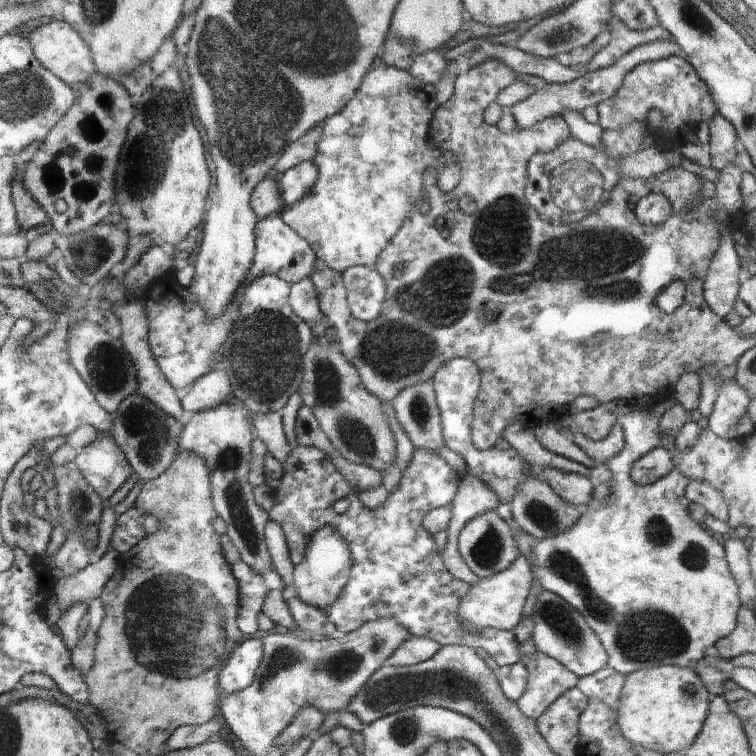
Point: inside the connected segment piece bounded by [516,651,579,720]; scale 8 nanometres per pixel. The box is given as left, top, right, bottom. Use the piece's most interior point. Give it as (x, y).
(547, 679)

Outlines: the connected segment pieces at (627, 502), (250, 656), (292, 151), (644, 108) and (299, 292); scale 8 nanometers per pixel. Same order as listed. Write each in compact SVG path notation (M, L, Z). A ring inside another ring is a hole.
M670 395L658 403L655 406L655 409L650 410L650 412L640 412L640 410L632 408L631 404L628 402L610 401L605 404L599 404L596 408L572 415L573 426L585 437L591 438L593 441L597 442L602 442L608 438L610 431L617 423L616 416L620 416L619 424L622 424L621 427L625 436L625 445L614 458L611 458L606 463L606 466L613 474L613 477L610 480L611 495L607 498L604 505L600 505L593 501L593 503L587 507L582 507L581 517L577 519L576 524L569 531L566 531L561 535L540 539L538 544L534 546L532 552L534 561L531 562L528 560L531 569L533 570L533 575L540 580L542 588L563 598L572 608L575 608L584 617L587 625L596 633L596 636L600 639L602 646L604 646L605 651L607 652L608 666L624 676L631 672L639 671L640 669L649 669L660 665L676 665L679 667L693 668L698 661L701 661L706 656L706 650L708 650L710 646L715 646L716 641L719 641L721 638L726 638L735 629L737 614L743 606L738 597L738 585L728 568L725 548L708 533L708 528L703 524L692 520L692 517L689 515L687 506L690 502L685 495L686 487L690 481L689 478L686 478L678 469L674 468L665 477L662 477L649 485L636 484L632 480L631 470L634 462L641 456L654 450L656 447L662 446L662 434L659 429L659 420L661 419L663 412L674 404L676 404L676 400L673 395Z
M252 638L251 640L244 640L241 644L233 650L229 655L229 661L221 667L219 674L219 686L222 694L231 695L232 693L239 693L244 690L254 680L256 671L258 670L261 658L263 655L263 642L259 638Z
M322 125L312 127L297 141L291 142L276 161L271 173L281 175L304 161L313 161L321 139Z
M674 55L641 63L628 72L616 94L600 104L601 125L604 129L622 129L634 121L648 124L650 110L660 110L664 114L664 121L659 128L662 132L678 128L682 132L682 128L686 130L686 126L699 126L699 123L711 121L718 114L708 87L694 67L686 58Z
M310 277L303 278L300 282L290 287L289 303L297 317L310 324L316 320L323 320L319 309L317 292Z

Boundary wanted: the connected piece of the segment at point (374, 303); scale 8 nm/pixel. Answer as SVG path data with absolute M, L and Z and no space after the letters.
M357 264L341 274L351 315L362 322L374 320L385 299L385 284L377 269Z

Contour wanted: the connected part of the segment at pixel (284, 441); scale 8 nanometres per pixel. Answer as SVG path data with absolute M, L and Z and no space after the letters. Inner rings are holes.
M223 367L213 368L201 376L179 401L188 414L179 436L179 448L196 453L208 467L214 510L226 523L226 534L238 550L240 558L261 576L266 571L276 569L285 588L292 587L295 565L289 555L284 531L254 501L253 486L248 483L252 458L250 444L257 437L267 446L268 454L265 456L263 467L266 478L272 485L276 485L284 474L282 464L287 461L292 448L283 429L281 413L252 413L244 402L231 392L229 376Z

